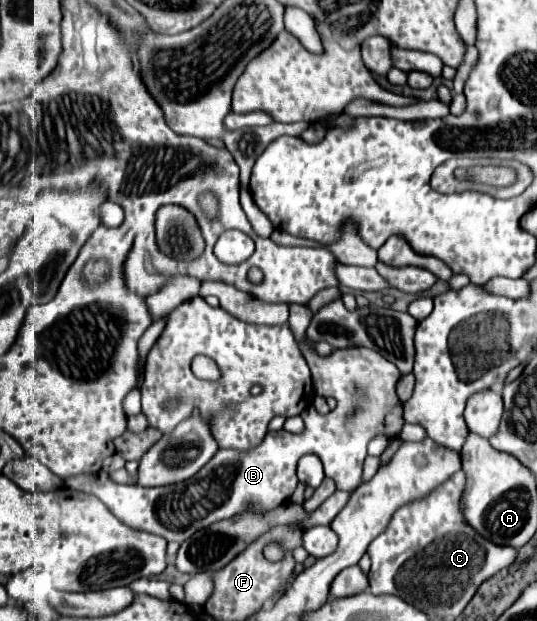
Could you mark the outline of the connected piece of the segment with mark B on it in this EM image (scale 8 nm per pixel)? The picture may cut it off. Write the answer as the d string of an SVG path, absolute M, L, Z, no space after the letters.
M301 345L301 351L313 375L315 393L332 396L332 390L341 390L337 407L333 411L329 411L327 415L309 413L309 417L305 417L305 433L293 435L283 429L268 431L265 439L249 451L219 449L203 467L203 471L199 471L199 475L167 487L119 485L113 483L107 473L71 477L65 481L67 487L81 489L99 497L127 527L155 533L165 537L167 541L177 543L183 543L199 529L247 511L249 503L253 503L261 511L279 507L293 495L298 484L297 461L307 453L315 453L320 457L325 476L335 479L337 489L349 493L355 491L361 485L367 443L379 433L383 433L385 437L401 433L403 407L395 393L395 385L401 373L391 361L367 347L339 349L333 351L327 359L319 359L319 355L315 355L307 345Z

